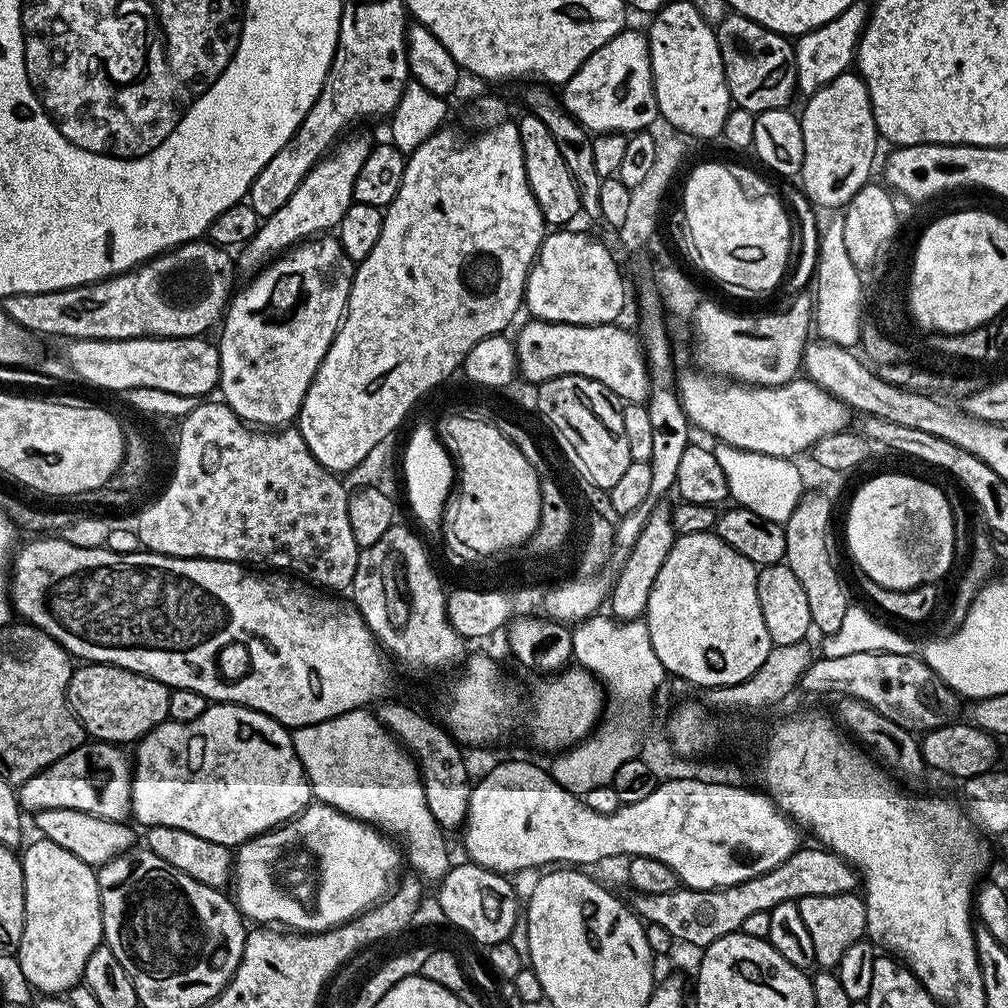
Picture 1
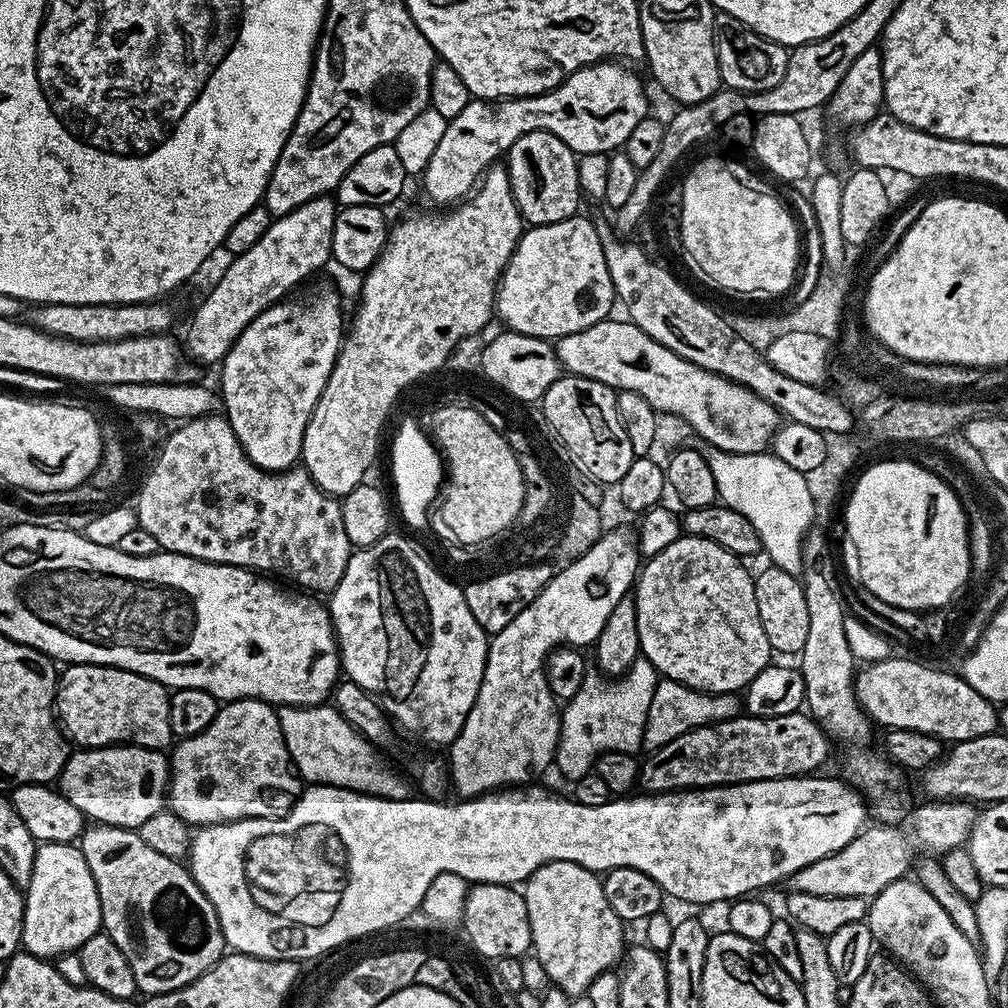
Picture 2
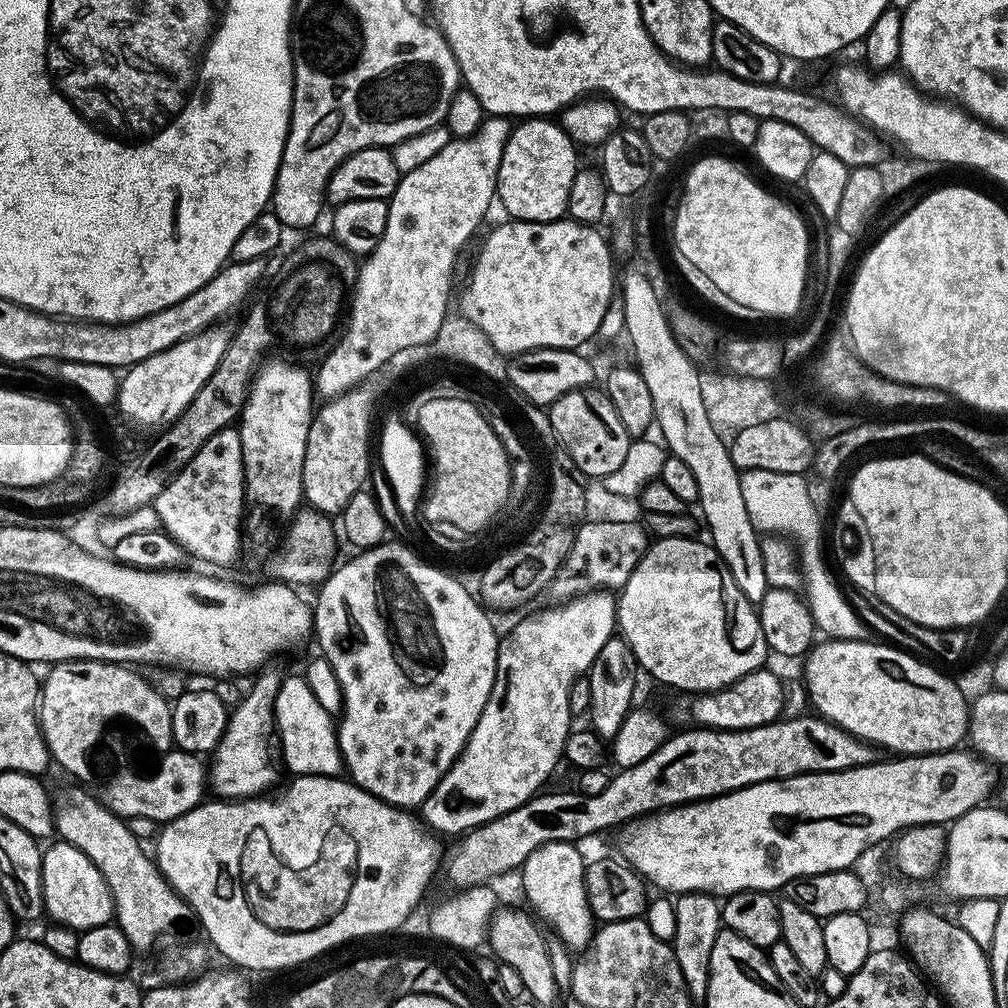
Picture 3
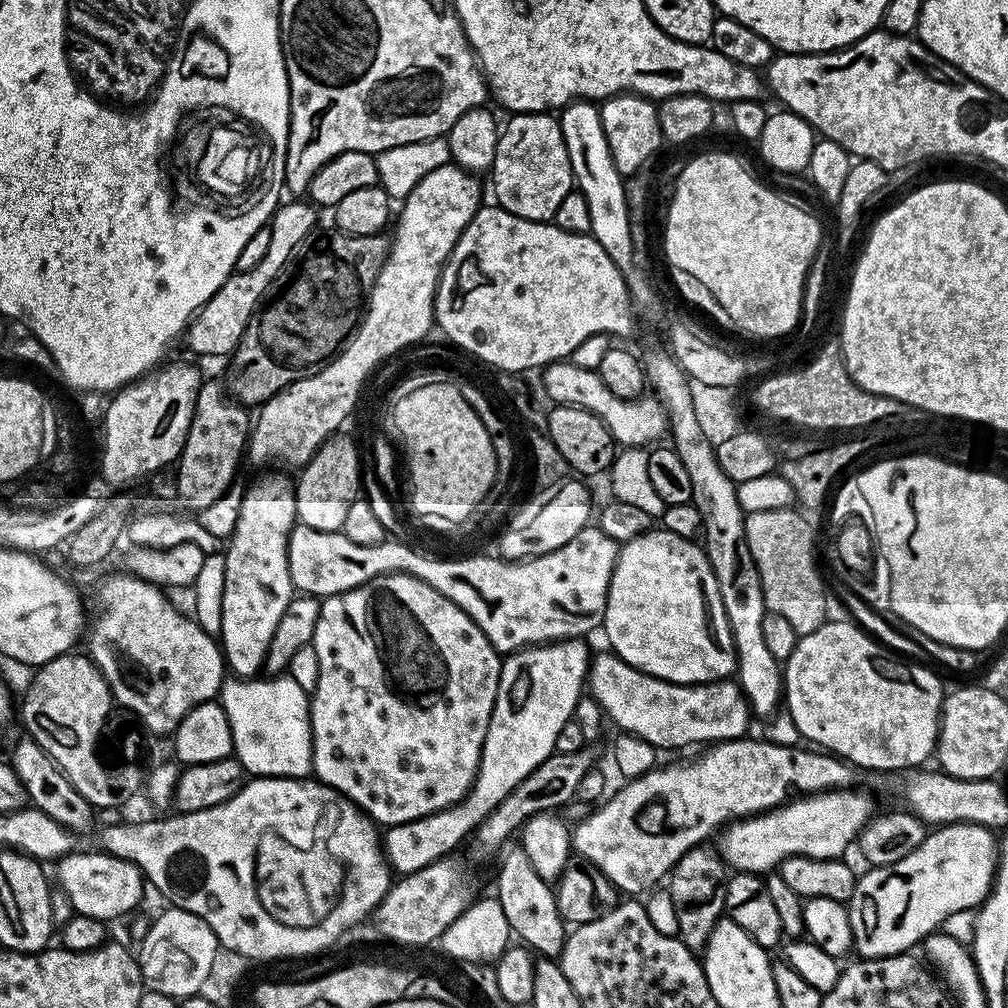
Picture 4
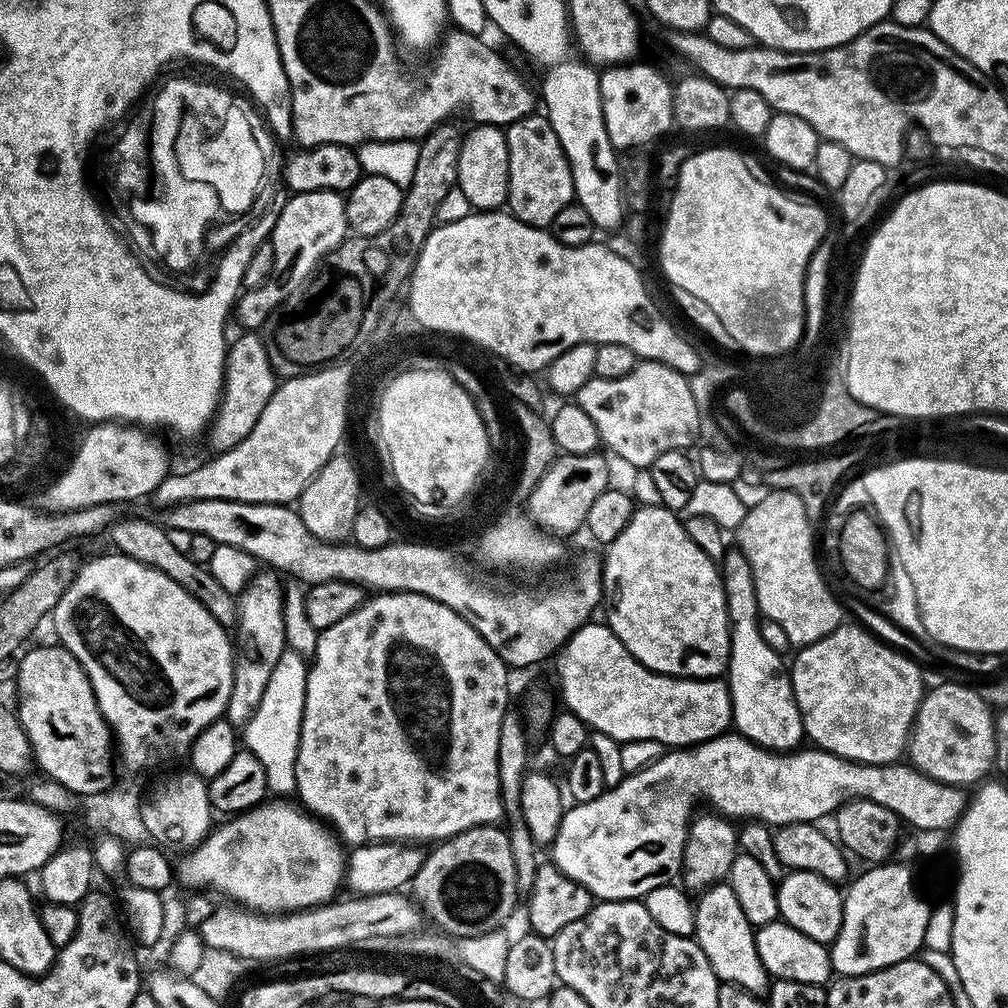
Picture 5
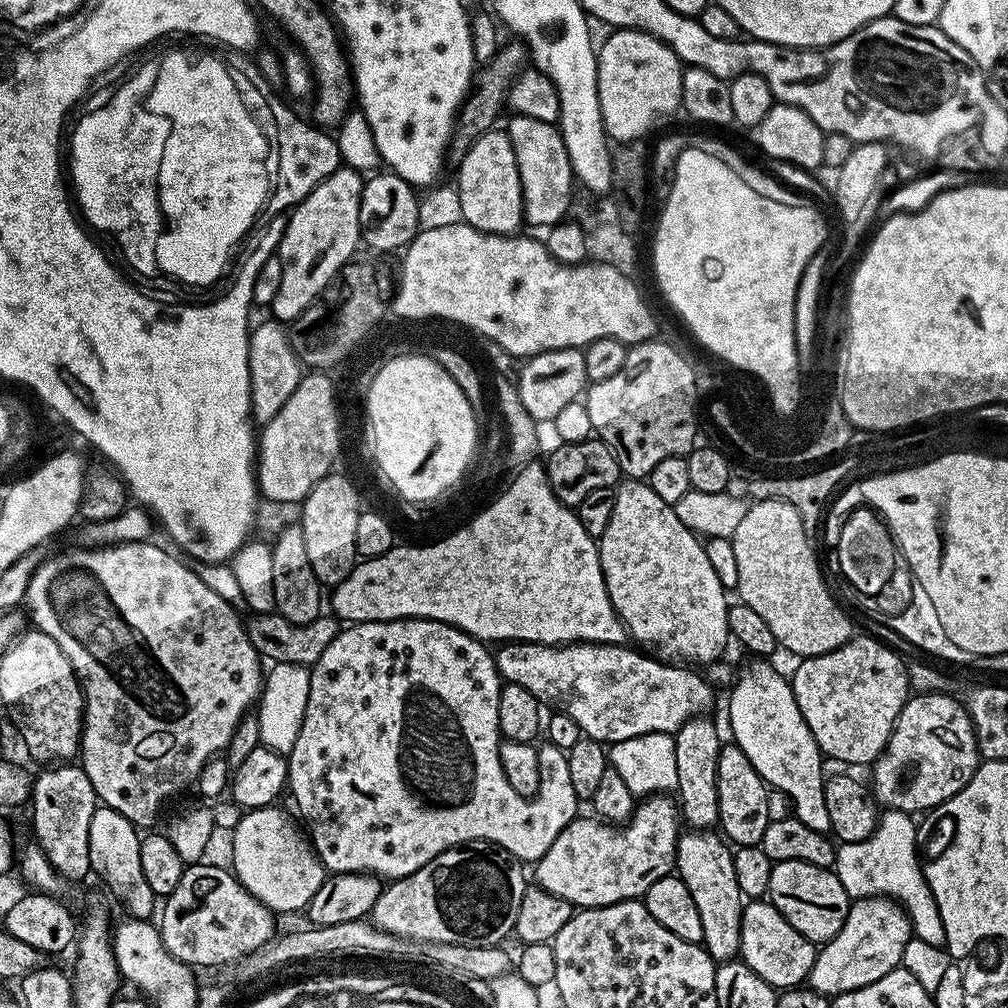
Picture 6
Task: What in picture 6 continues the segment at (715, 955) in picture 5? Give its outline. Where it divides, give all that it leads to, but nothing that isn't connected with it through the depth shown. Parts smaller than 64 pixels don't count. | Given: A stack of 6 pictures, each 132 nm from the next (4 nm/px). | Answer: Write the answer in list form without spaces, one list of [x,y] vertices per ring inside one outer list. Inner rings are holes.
[[[715,831],[686,832],[676,841],[675,875],[679,876],[686,890],[690,890],[694,906],[698,906],[698,918],[702,918],[703,947],[717,962],[731,960],[740,951],[740,916],[744,913],[738,878],[734,878],[733,849],[726,843],[725,837]]]

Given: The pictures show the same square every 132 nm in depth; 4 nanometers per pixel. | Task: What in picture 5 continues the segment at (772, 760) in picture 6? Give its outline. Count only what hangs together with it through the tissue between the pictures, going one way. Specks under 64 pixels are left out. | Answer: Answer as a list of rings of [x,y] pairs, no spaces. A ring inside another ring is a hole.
[[[739,550],[725,551],[722,561],[722,579],[724,581],[724,597],[728,607],[728,633],[730,634],[730,654],[726,669],[728,693],[732,695],[732,722],[735,731],[753,740],[758,746],[769,748],[771,752],[790,752],[801,747],[805,739],[804,723],[792,693],[792,677],[789,669],[782,661],[781,653],[770,650],[762,638],[760,629],[760,607],[754,590],[754,574],[750,570],[750,562],[746,562]]]

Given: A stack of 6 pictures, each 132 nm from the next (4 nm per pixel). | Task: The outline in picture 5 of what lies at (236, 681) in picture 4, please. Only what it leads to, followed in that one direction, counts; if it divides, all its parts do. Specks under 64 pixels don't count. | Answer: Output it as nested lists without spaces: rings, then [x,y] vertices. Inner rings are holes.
[[[286,650],[282,658],[278,658],[278,666],[274,666],[270,682],[266,682],[266,694],[262,694],[258,710],[254,710],[242,729],[243,747],[252,752],[258,762],[262,762],[262,770],[266,770],[268,791],[280,798],[287,797],[296,790],[296,755],[304,717],[308,669],[305,657]]]

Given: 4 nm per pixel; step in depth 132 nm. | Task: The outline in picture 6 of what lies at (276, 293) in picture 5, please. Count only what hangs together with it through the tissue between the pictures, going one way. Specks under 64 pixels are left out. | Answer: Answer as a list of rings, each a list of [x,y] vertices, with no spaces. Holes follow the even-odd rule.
[[[341,166],[286,216],[278,249],[282,262],[282,286],[278,286],[278,294],[274,294],[270,305],[271,315],[275,319],[281,322],[298,319],[314,301],[329,291],[332,281],[353,259],[351,256],[356,252],[356,244],[361,243],[358,206],[363,189],[361,173]]]

